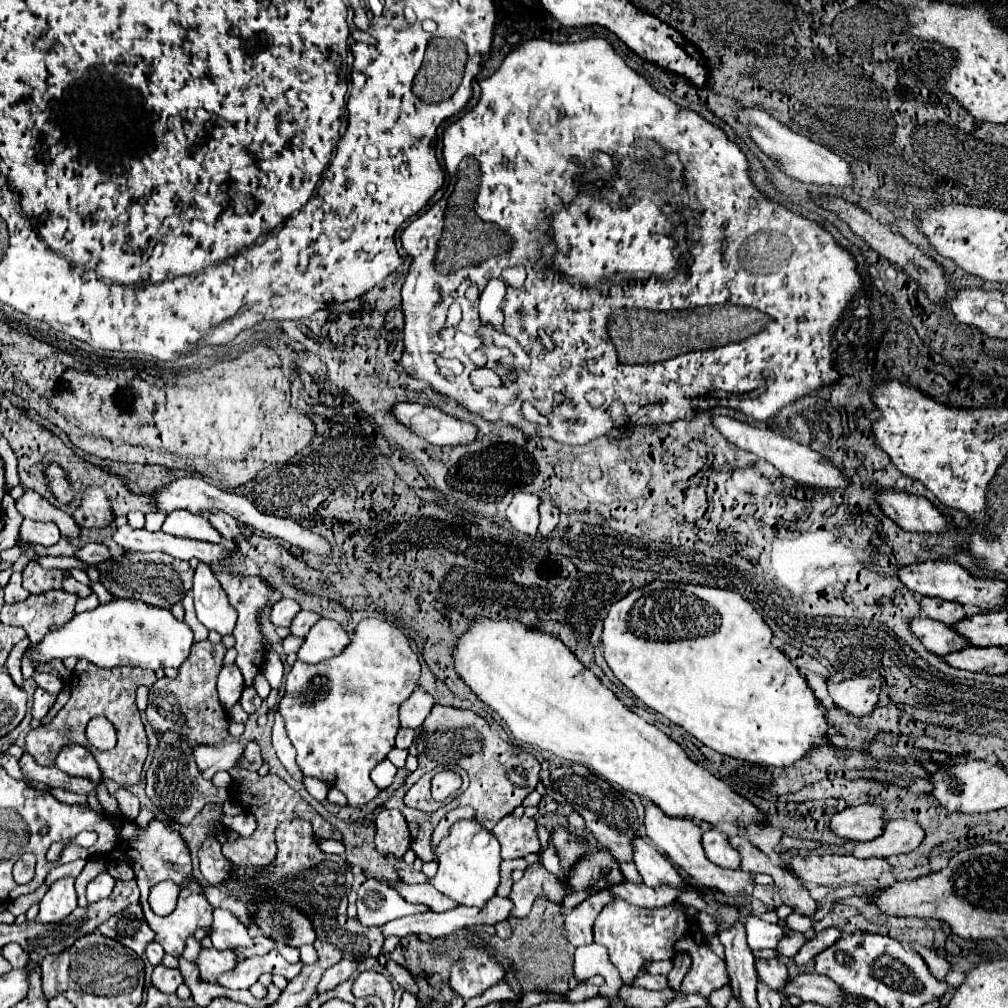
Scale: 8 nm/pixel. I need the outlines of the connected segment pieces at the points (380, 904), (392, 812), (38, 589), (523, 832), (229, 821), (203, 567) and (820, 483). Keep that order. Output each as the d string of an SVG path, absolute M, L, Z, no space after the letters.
M367 879L357 891L357 917L365 927L381 927L387 921L429 910L424 904L407 903L393 887L377 879Z
M383 809L374 823L375 845L379 853L403 857L411 843L408 824L403 813L399 809Z
M29 561L27 567L23 569L23 587L29 593L45 593L49 589L61 587L59 569L57 571L47 571L37 561Z
M513 814L505 816L505 819L499 821L499 825L495 825L492 833L501 843L501 857L503 859L523 857L527 853L537 853L541 849L541 843L539 843L537 831L535 831L535 819L531 819L527 815L521 817L514 816Z
M247 811L237 815L237 817L223 817L223 823L225 823L225 827L235 829L239 835L249 835L251 831L257 829L255 817L251 813L247 813Z
M199 563L199 567L195 569L191 593L195 597L197 619L209 631L217 631L219 635L231 635L237 621L237 613L229 605L227 593L219 585L207 563Z
M713 417L713 423L739 449L751 451L757 457L769 461L775 469L781 471L781 475L791 477L791 479L795 479L801 485L823 487L823 489L839 489L839 487L847 487L849 485L849 479L845 477L845 473L841 469L837 469L831 463L831 459L827 459L825 455L821 455L821 453L817 453L817 451L813 451L813 449L809 449L809 447L805 447L805 445L789 439L789 437L783 437L783 435L771 431L771 429L753 427L749 423L743 423L743 421L731 419L731 417Z

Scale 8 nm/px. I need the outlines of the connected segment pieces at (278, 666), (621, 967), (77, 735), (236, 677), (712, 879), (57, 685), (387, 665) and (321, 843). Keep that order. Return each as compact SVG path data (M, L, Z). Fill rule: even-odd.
M275 651L267 653L267 659L265 659L265 665L263 665L263 675L267 677L269 685L273 689L281 689L281 683L283 683L283 663L279 659L279 655Z
M615 899L601 909L593 925L593 933L595 933L595 943L607 947L611 963L617 967L623 983L627 985L635 981L643 963L673 959L675 953L685 951L691 955L693 963L681 983L681 991L701 993L708 997L713 991L723 987L720 986L721 959L709 949L707 939L699 929L699 925L697 923L689 925L689 919L683 915L683 911L679 911L673 905L667 905L663 909L643 909Z
M79 661L71 675L71 699L67 705L57 713L57 717L49 725L41 725L37 729L31 729L25 739L25 751L35 757L39 765L55 765L57 753L67 743L79 743L83 747L89 747L93 757L97 759L101 773L105 779L111 779L119 783L121 787L131 787L139 783L141 769L147 757L147 735L145 727L141 723L141 713L135 705L135 691L139 685L155 683L155 673L151 669L139 669L139 667L115 667L115 669L103 669L97 665L91 665L89 661ZM95 713L105 715L117 729L117 745L111 751L99 751L89 745L85 739L85 725L87 717L95 717Z
M235 665L223 667L219 673L219 679L217 679L217 691L219 691L219 701L227 711L235 703L239 703L243 689L245 689L245 685L243 685L243 675L239 673L239 669Z
M653 803L645 805L645 829L647 829L647 837L653 841L653 845L663 851L677 867L681 867L695 885L703 887L703 889L717 889L729 897L735 897L737 893L745 891L747 885L755 885L755 881L751 879L751 873L743 871L743 869L723 869L713 865L707 857L705 851L701 847L701 829L697 823L687 821L687 819L675 819L675 817L667 817L659 807L655 807Z
M33 673L33 677L35 677L35 683L51 695L57 695L63 689L61 677L57 677L53 673Z
M363 619L357 625L351 643L331 659L315 665L295 661L285 677L285 693L277 711L285 719L287 737L297 751L301 773L343 791L349 807L363 807L373 801L381 789L371 781L369 773L393 749L393 739L399 731L399 707L419 685L419 677L421 663L417 653L409 647L403 631L383 619Z
M315 835L315 843L317 843L317 847L321 847L321 849L323 849L323 851L327 851L327 853L337 853L337 855L341 855L341 853L345 851L345 847L343 847L343 843L341 843L341 841L329 843L327 839L321 839L321 837L317 837L317 835Z

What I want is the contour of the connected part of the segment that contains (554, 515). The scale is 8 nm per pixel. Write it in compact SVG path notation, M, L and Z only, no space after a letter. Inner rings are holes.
M543 501L539 507L539 513L541 513L539 533L541 537L549 537L551 531L559 525L559 509L555 509L555 505L551 505L549 501Z

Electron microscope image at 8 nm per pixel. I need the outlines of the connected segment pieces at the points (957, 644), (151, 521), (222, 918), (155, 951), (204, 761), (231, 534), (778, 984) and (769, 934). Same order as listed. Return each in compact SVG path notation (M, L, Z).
M919 617L911 621L911 631L921 639L921 643L935 655L947 655L955 653L957 649L967 649L971 643L959 635L955 629L949 625L943 625L941 621L929 619L929 617Z
M151 511L145 517L147 517L147 523L145 523L147 531L159 531L165 521L165 513L161 513L161 511Z
M215 909L213 911L213 927L209 933L215 949L239 949L251 947L253 939L247 933L247 927L229 911Z
M153 941L153 943L145 949L145 955L147 955L147 959L149 959L153 965L159 965L165 953L163 953L163 947L159 947L159 943Z
M219 743L219 745L197 745L193 747L193 757L205 779L213 779L217 771L229 771L237 765L243 755L239 743Z
M217 513L217 515L209 515L209 521L211 525L229 541L237 541L237 539L247 539L243 533L241 533L241 527L239 523L227 515L227 513Z
M757 959L759 977L775 991L787 987L789 983L789 971L787 965L781 959Z
M747 915L747 919L745 919L745 933L747 933L749 951L775 949L779 939L783 937L783 929L779 925L761 921L755 915Z

